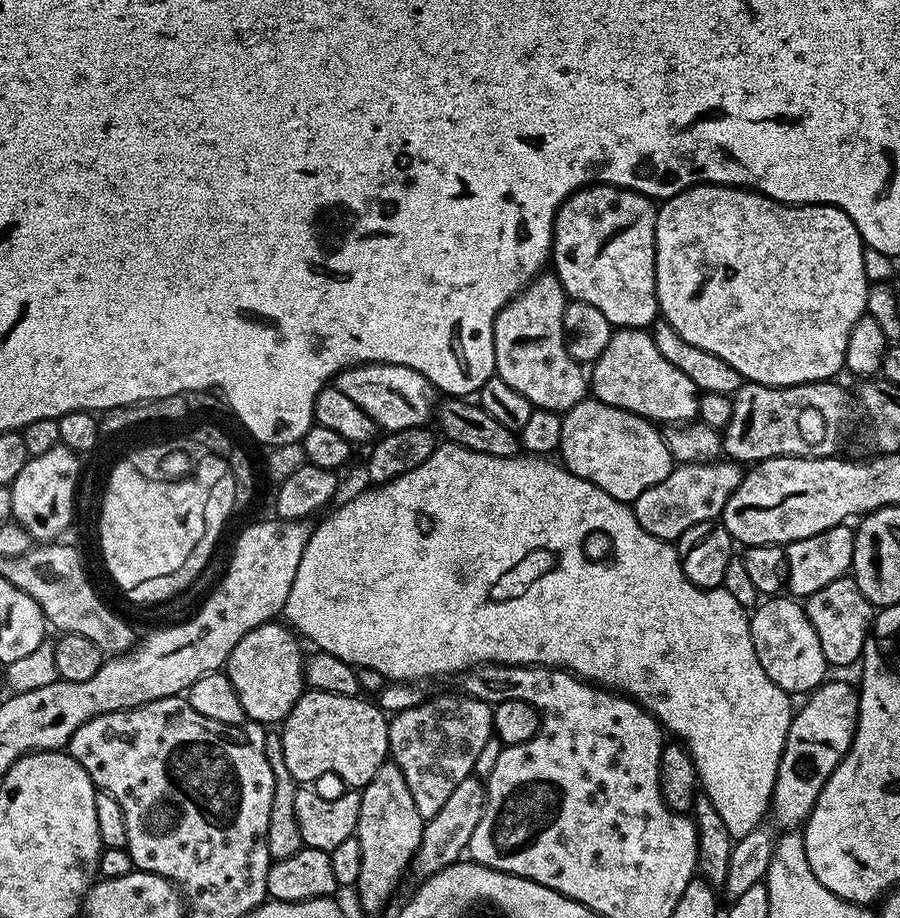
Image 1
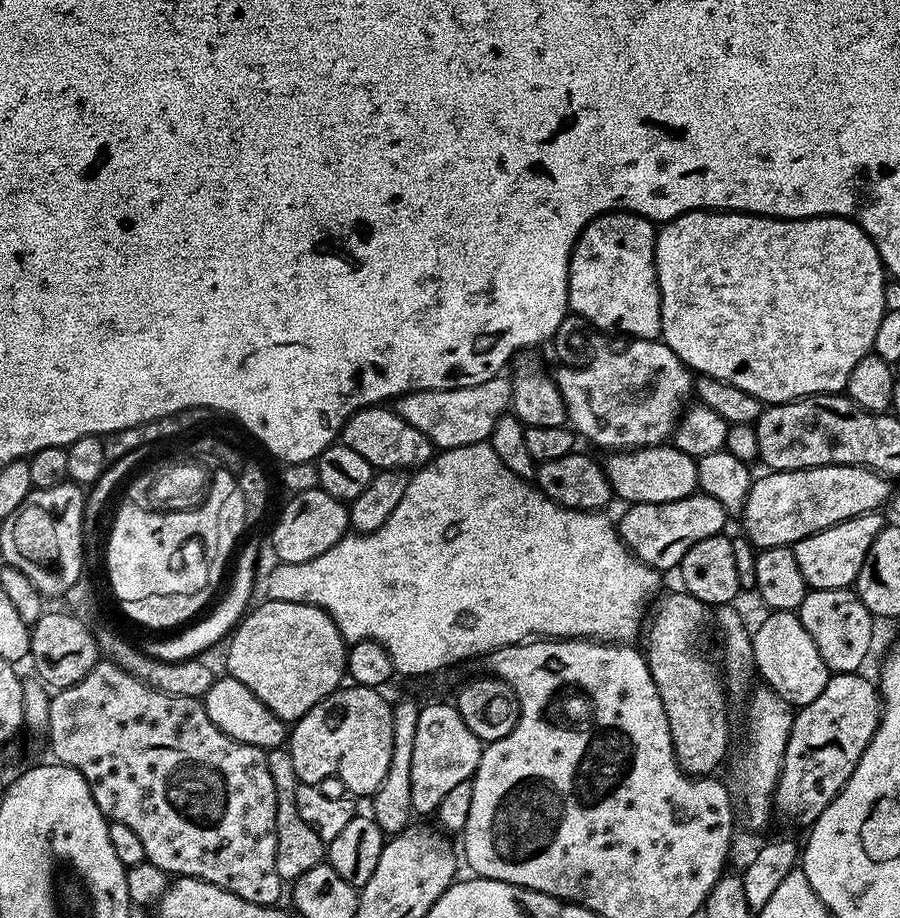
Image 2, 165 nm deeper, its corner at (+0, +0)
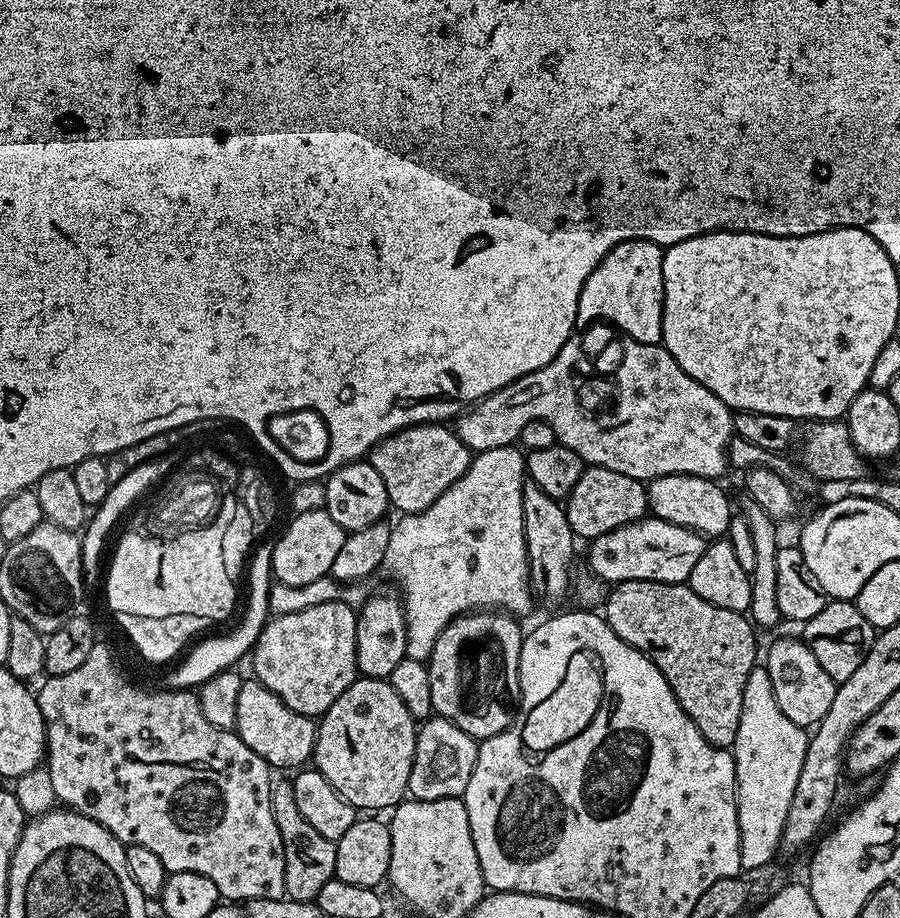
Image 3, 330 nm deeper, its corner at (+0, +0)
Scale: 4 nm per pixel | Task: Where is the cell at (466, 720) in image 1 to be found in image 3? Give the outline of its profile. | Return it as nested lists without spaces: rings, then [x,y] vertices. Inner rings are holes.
[[[431,715],[419,725],[414,750],[414,766],[410,770],[407,795],[414,800],[437,800],[438,798],[463,797],[466,782],[474,774],[477,741],[454,722],[438,715]]]

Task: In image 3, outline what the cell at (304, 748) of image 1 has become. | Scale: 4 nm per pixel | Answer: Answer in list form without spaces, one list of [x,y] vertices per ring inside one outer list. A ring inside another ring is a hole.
[[[373,676],[357,678],[319,717],[311,763],[317,772],[323,774],[326,782],[330,782],[330,786],[334,786],[334,790],[338,790],[338,794],[342,794],[342,798],[346,798],[346,802],[358,810],[391,810],[405,799],[408,790],[410,770],[414,766],[417,731],[417,720],[411,716],[387,679],[375,680]]]

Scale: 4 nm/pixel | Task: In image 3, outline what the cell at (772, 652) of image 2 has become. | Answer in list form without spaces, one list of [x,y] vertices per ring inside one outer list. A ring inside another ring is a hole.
[[[803,639],[774,641],[768,648],[766,667],[774,686],[774,698],[778,698],[778,706],[782,706],[782,714],[786,714],[790,722],[808,730],[826,718],[838,685],[826,670],[822,670],[818,658],[814,658],[810,646],[806,646]]]

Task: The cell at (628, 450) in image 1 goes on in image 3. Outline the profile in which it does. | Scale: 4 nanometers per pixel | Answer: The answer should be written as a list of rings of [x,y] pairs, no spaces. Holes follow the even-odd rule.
[[[670,474],[659,476],[647,485],[648,510],[657,520],[665,520],[683,528],[692,528],[705,538],[720,538],[727,533],[728,523],[733,518],[734,509],[728,496],[719,488],[715,479],[707,476]]]

